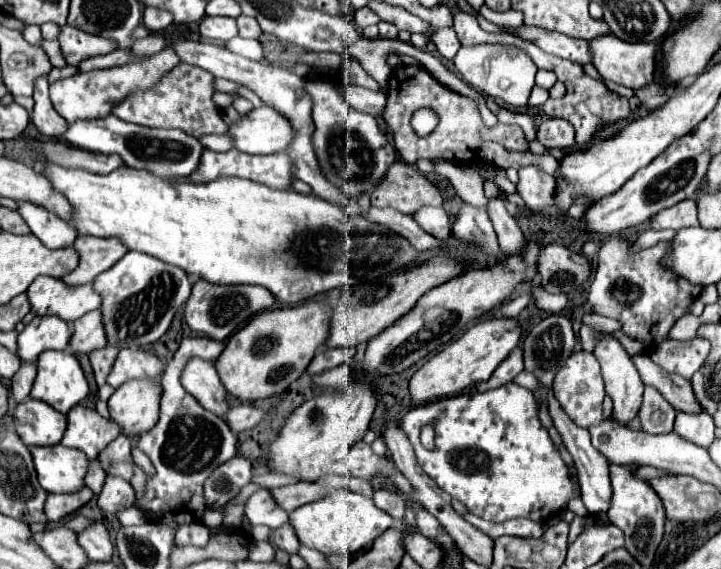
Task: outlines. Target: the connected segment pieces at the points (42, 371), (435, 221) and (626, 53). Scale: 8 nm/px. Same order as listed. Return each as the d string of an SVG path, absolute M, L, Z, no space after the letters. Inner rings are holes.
M43 351L37 359L37 377L31 397L49 403L61 413L81 403L89 393L87 379L71 351Z
M421 207L421 211L417 211L413 219L423 227L423 231L429 231L435 239L445 239L451 233L449 215L441 207Z
M613 33L601 37L601 39L591 39L589 41L589 51L591 51L591 63L599 71L603 79L621 83L631 89L639 89L645 83L653 81L655 73L655 45L653 43L625 43L617 39Z

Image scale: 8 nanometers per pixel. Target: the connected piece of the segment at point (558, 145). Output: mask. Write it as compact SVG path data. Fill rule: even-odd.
M547 119L539 125L537 139L549 149L569 149L575 143L575 131L567 119Z

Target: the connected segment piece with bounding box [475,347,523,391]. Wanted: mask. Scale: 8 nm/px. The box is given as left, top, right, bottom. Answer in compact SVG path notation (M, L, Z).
M517 347L491 375L491 379L487 379L485 383L477 383L477 391L489 391L489 389L497 389L509 381L513 381L519 373L523 371L523 355L521 349Z

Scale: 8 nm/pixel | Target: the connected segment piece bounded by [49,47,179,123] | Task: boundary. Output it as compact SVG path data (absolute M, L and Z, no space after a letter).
M165 47L163 51L151 55L145 61L139 63L129 63L121 67L111 67L103 71L89 71L89 73L75 73L67 79L55 81L49 91L51 91L51 103L55 111L65 119L65 121L77 121L77 119L97 119L97 117L107 117L111 113L111 107L117 105L125 95L137 91L137 89L147 89L157 83L167 71L171 71L175 65L179 65L179 57L171 47Z

